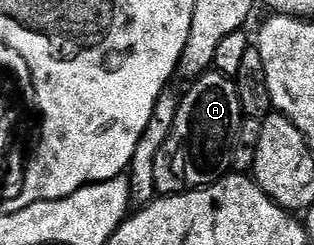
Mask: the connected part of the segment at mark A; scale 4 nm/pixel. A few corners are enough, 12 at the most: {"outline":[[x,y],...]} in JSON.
{"outline":[[210,71],[180,98],[155,159],[161,195],[214,185],[243,120],[236,80]]}

